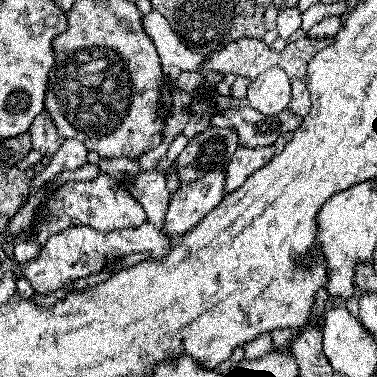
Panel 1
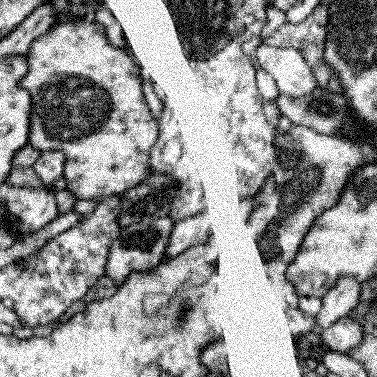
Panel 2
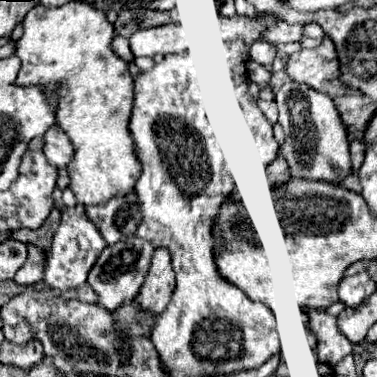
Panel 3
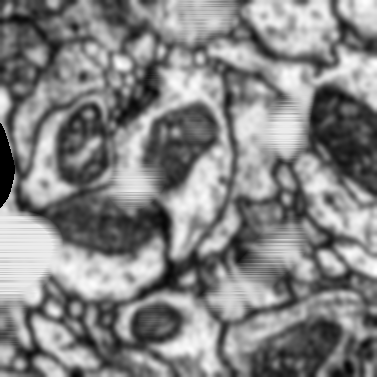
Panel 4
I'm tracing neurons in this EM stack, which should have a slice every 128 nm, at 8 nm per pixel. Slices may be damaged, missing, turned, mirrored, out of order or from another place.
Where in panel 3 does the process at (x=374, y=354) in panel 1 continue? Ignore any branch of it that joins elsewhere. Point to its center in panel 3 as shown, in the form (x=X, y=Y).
(x=191, y=157)

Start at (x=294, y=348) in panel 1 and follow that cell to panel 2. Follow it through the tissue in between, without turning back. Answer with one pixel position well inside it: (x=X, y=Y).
(x=342, y=365)

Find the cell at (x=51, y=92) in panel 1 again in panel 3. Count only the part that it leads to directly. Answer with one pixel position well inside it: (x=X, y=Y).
(x=66, y=47)

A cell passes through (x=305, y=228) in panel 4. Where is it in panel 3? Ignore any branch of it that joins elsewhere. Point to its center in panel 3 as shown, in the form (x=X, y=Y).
(x=41, y=239)

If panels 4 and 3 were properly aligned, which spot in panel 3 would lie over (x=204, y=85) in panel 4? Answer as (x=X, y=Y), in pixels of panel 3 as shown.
(x=152, y=82)

